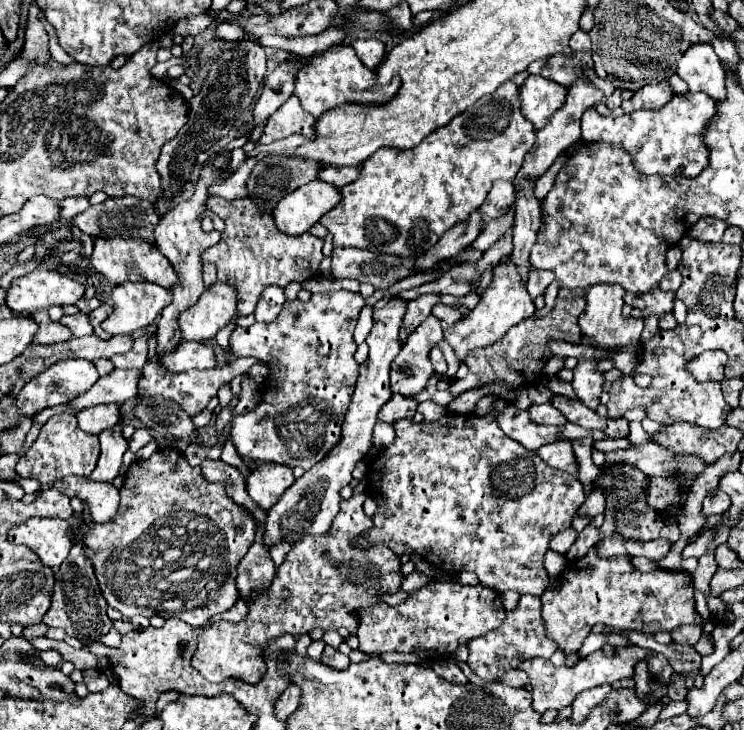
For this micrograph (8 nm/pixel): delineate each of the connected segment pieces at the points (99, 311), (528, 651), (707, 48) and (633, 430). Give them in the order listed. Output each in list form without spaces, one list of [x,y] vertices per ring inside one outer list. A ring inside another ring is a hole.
[[[101,305],[101,307],[97,307],[95,311],[89,313],[89,321],[95,327],[95,335],[101,337],[101,339],[109,339],[111,337],[109,333],[103,333],[103,329],[101,329],[101,323],[109,317],[109,313],[111,313],[111,305]]]
[[[521,595],[517,607],[513,611],[507,611],[507,617],[497,631],[471,639],[467,647],[469,647],[467,665],[475,675],[479,675],[483,681],[499,681],[509,687],[529,685],[527,673],[519,671],[519,663],[533,657],[549,659],[557,651],[557,643],[549,639],[545,633],[545,623],[541,617],[541,601],[539,597],[531,597],[531,595]]]
[[[709,43],[691,45],[677,63],[677,75],[687,83],[689,91],[701,91],[721,101],[725,97],[725,71]]]
[[[632,421],[629,423],[629,440],[635,444],[647,444],[653,443],[651,439],[649,439],[649,434],[643,430],[643,427],[639,421]]]

